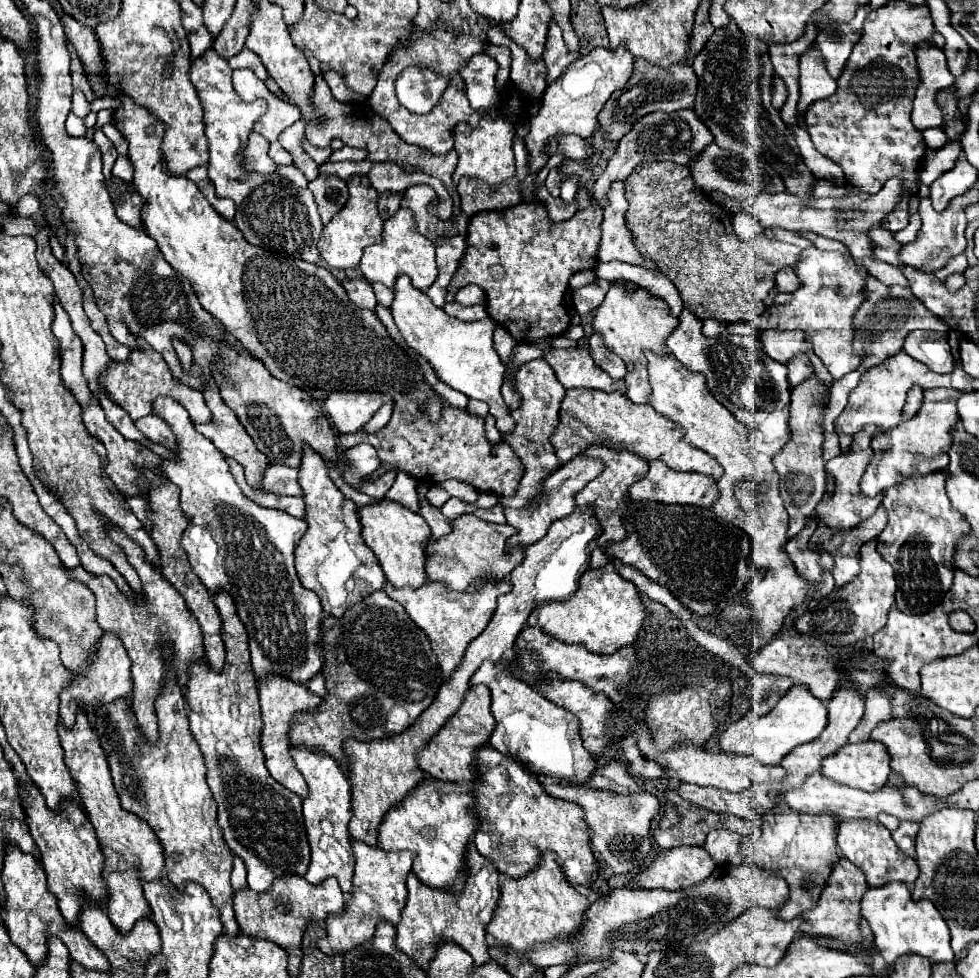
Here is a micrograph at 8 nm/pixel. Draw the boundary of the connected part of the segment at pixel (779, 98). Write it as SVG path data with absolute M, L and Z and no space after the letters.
M774 75L774 89L772 89L772 101L774 101L774 105L784 103L786 97L788 97L788 91L786 91L784 81L778 75Z

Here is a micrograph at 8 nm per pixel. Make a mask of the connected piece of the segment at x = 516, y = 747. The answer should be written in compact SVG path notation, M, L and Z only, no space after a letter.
M484 661L480 669L472 675L470 683L484 683L492 693L492 715L496 727L490 735L490 745L506 755L516 755L518 761L532 767L534 773L572 781L584 785L596 769L594 759L582 747L578 735L578 719L570 711L550 703L536 689L528 687L524 681L514 679L510 671L496 667L492 661Z

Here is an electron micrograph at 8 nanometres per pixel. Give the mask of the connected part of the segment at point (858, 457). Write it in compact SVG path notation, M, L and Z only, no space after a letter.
M866 425L862 431L858 431L856 435L852 435L852 447L848 453L842 453L834 459L830 459L826 463L826 471L834 477L834 491L832 495L826 495L820 505L818 505L818 517L834 529L852 529L856 527L860 521L868 519L870 515L874 515L874 511L878 509L878 505L882 503L882 495L878 493L876 497L868 497L860 491L860 479L872 459L872 449L870 449L870 441L878 435L878 427L876 425Z

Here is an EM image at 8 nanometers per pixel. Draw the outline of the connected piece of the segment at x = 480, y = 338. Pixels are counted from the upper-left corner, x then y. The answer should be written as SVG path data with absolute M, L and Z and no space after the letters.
M398 275L394 283L394 301L390 305L390 311L406 343L416 349L426 361L430 361L430 365L436 369L436 375L446 385L468 395L470 399L488 403L490 415L496 419L496 427L500 433L510 433L514 429L514 419L500 395L506 367L494 351L492 333L496 323L490 317L472 323L448 317L444 309L436 307L426 293L412 287L408 275Z

